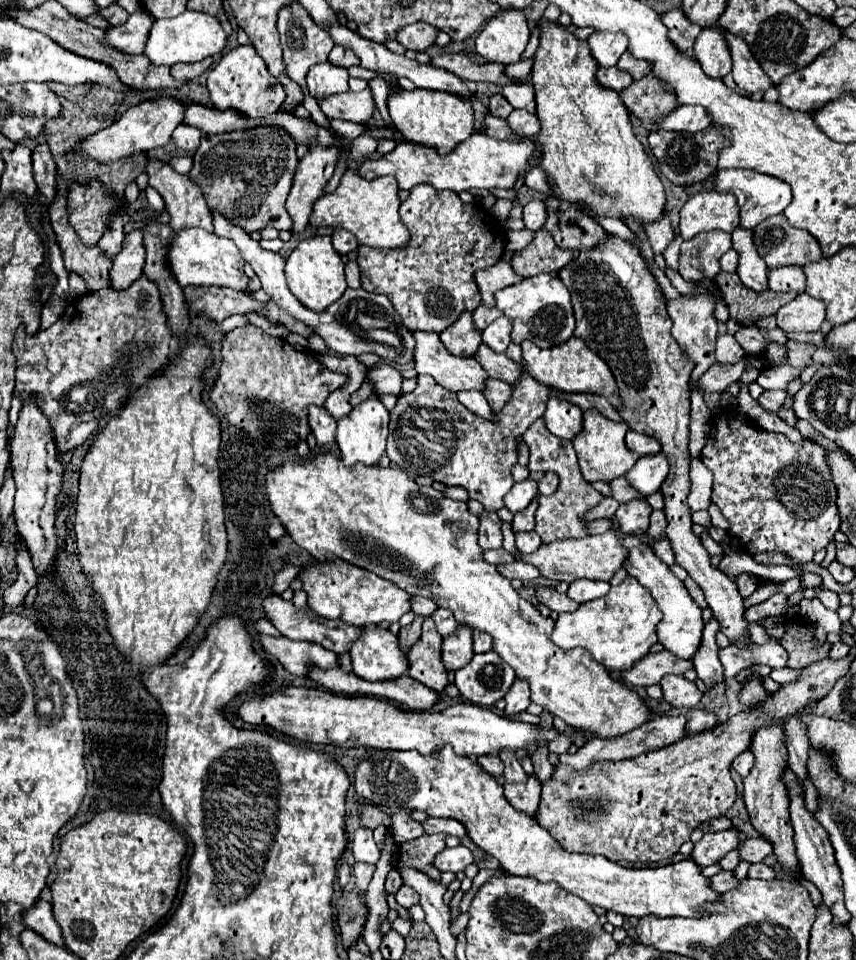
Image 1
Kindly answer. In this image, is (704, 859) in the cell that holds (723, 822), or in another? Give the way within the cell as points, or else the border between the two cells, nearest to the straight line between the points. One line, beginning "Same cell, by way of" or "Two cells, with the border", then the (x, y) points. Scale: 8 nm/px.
Two cells, with the border (695, 844), (697, 844), (704, 836), (706, 836), (706, 834), (714, 832), (723, 832), (727, 829), (734, 828)

